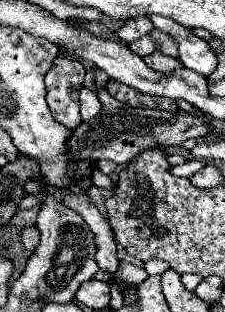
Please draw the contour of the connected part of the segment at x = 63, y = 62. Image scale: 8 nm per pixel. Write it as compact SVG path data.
M57 57L53 69L45 75L47 105L53 119L65 127L77 127L81 123L79 115L79 89L83 87L85 67L69 57Z

